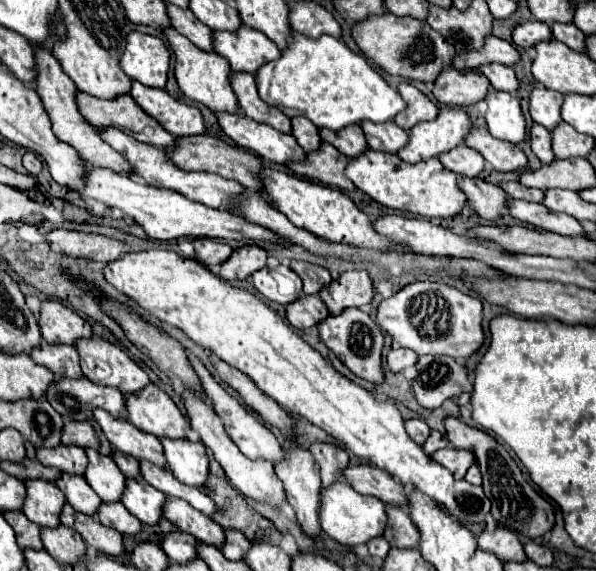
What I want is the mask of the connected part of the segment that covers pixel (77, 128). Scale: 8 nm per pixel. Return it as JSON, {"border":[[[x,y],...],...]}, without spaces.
{"border":[[[36,48],[36,68],[38,68],[38,78],[36,78],[36,92],[38,96],[42,98],[44,102],[44,108],[46,112],[50,114],[50,120],[52,120],[52,130],[56,134],[58,140],[70,144],[80,160],[84,162],[86,166],[86,174],[88,170],[92,168],[108,168],[108,170],[114,170],[118,174],[132,174],[134,168],[126,162],[126,158],[122,158],[122,154],[118,154],[110,144],[106,144],[98,132],[94,130],[94,126],[90,126],[80,110],[78,110],[78,104],[76,104],[76,94],[78,94],[78,88],[74,86],[74,82],[70,82],[70,78],[66,78],[66,74],[62,72],[60,64],[54,60],[52,52],[46,50],[46,48]]]}

